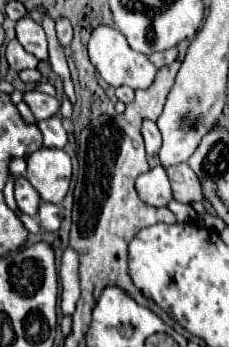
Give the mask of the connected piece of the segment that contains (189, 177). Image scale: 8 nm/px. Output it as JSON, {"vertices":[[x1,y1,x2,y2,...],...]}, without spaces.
{"vertices":[[180,163,180,165,172,165,166,169,170,183,172,183,172,191,174,191,174,199,182,201,182,203,194,203,194,201,202,201,202,187,200,187,200,179,196,177,196,173,188,167,188,163]]}

